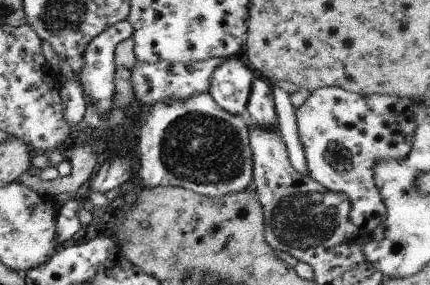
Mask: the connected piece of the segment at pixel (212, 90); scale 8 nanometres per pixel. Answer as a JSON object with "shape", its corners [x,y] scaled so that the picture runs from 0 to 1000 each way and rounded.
{"shape":[[[556,196],[528,204],[509,235],[498,242],[481,326],[507,379],[526,389],[533,404],[558,407],[572,389],[584,295],[593,267],[586,246],[556,214]]]}

